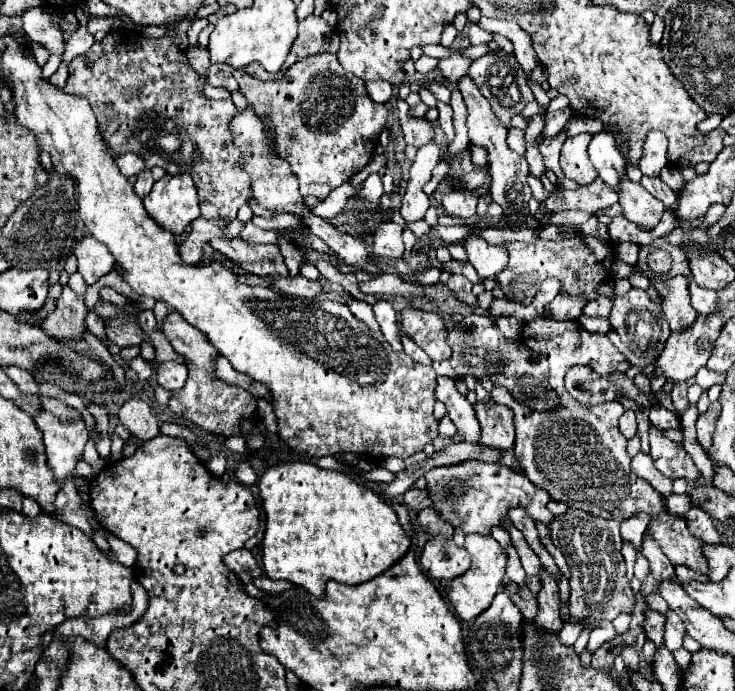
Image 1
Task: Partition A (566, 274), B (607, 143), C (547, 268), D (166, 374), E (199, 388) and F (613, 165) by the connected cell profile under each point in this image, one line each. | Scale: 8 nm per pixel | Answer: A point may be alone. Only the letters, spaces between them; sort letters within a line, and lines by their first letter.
A C
B F
D
E

